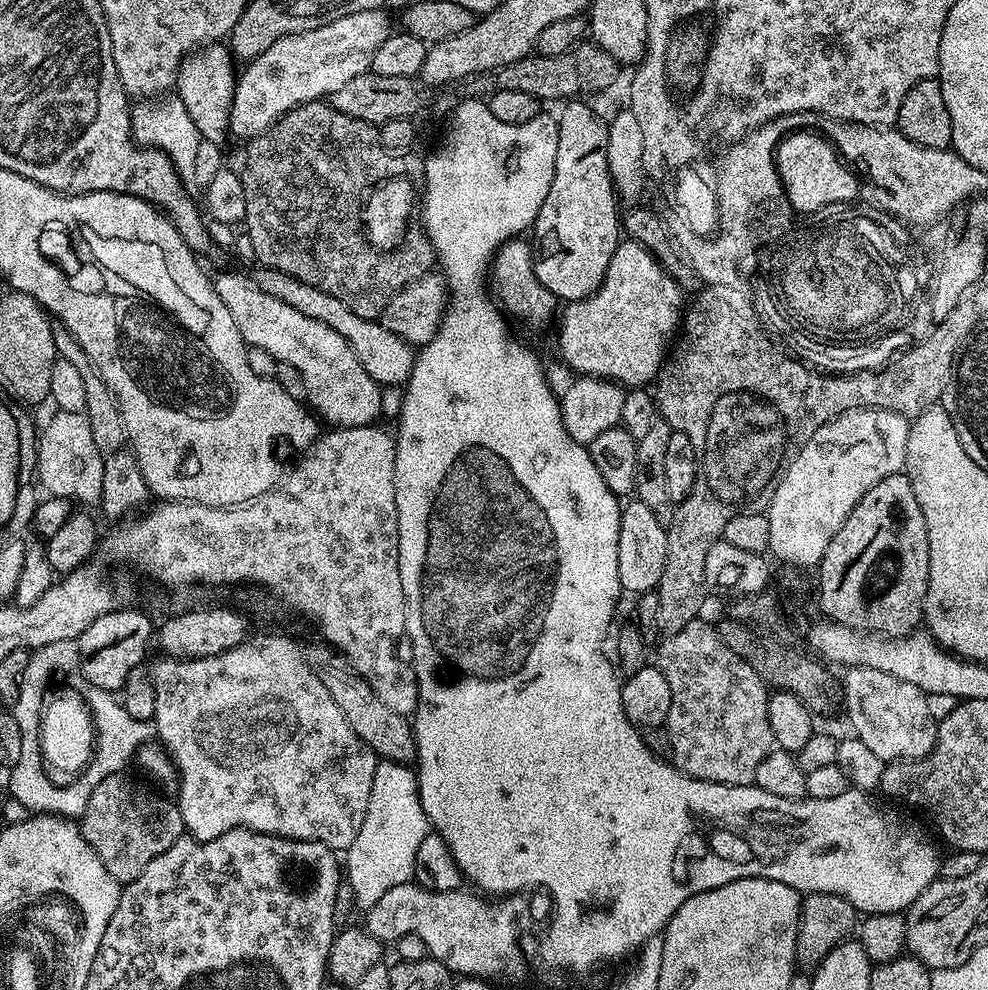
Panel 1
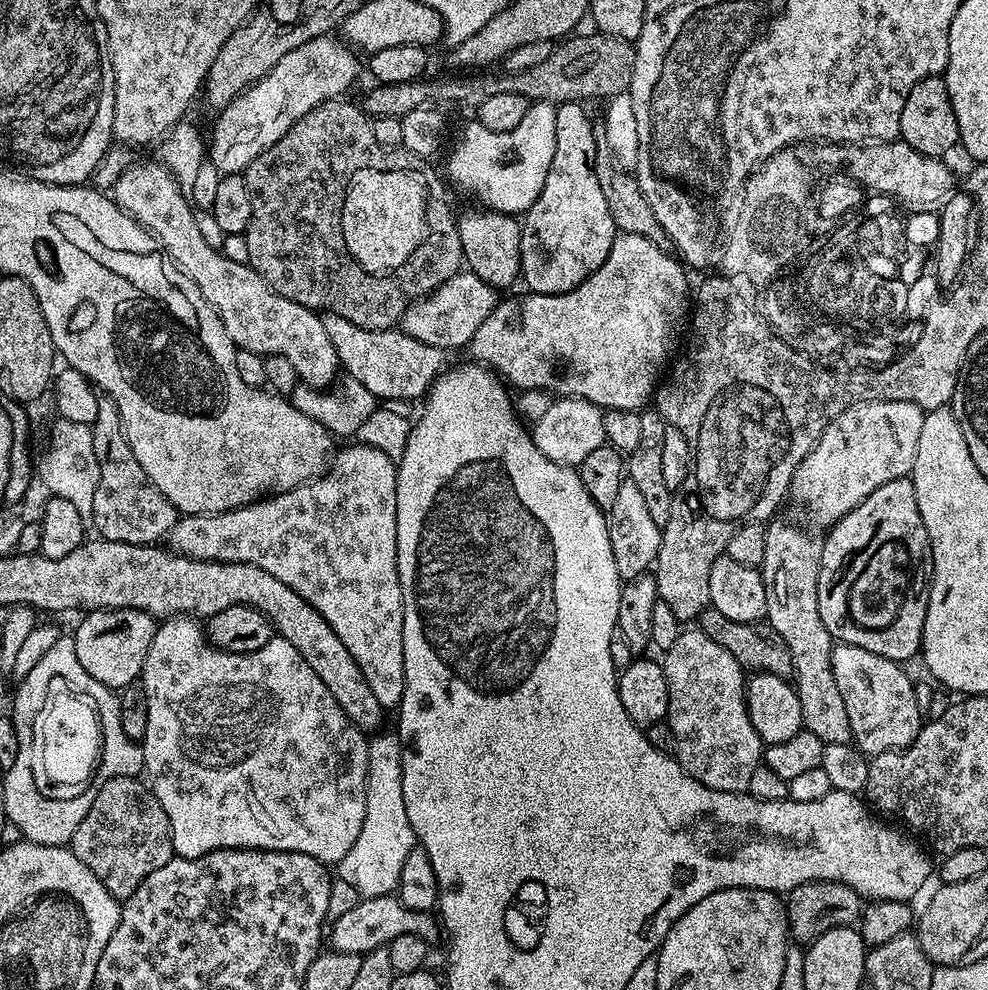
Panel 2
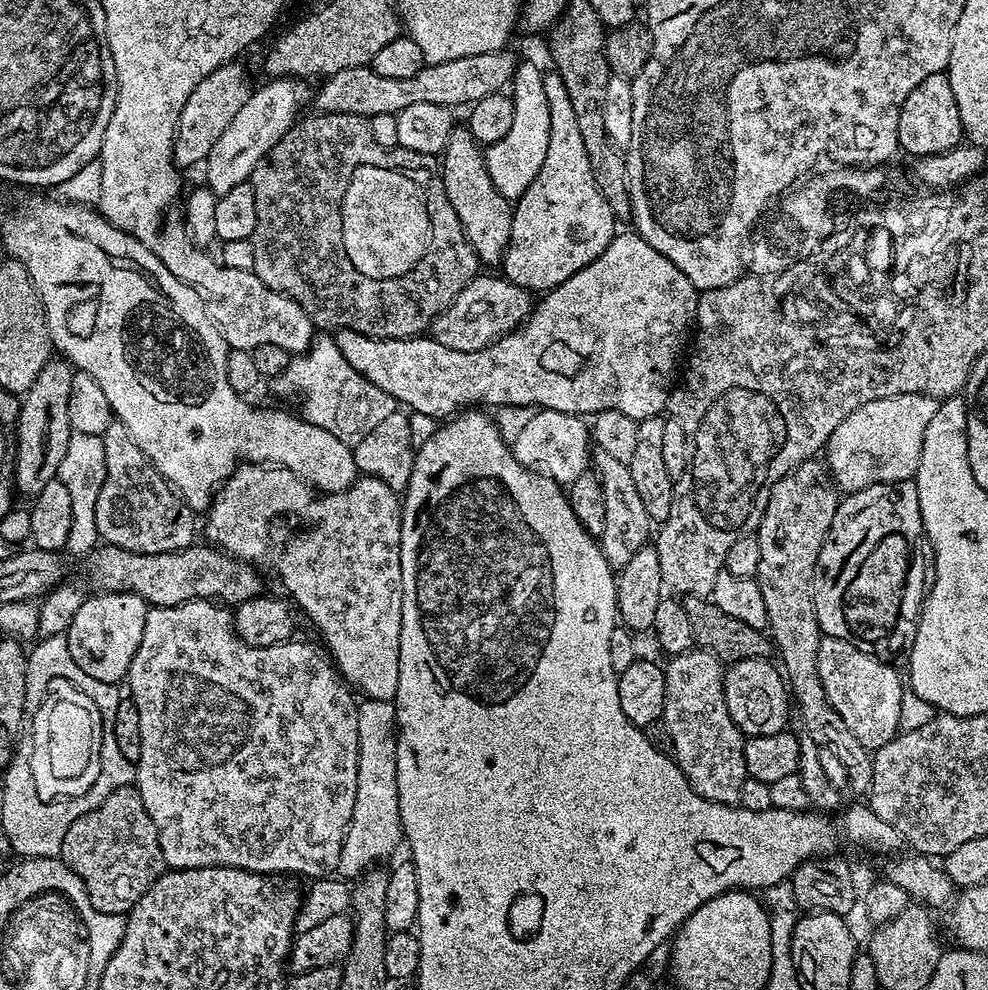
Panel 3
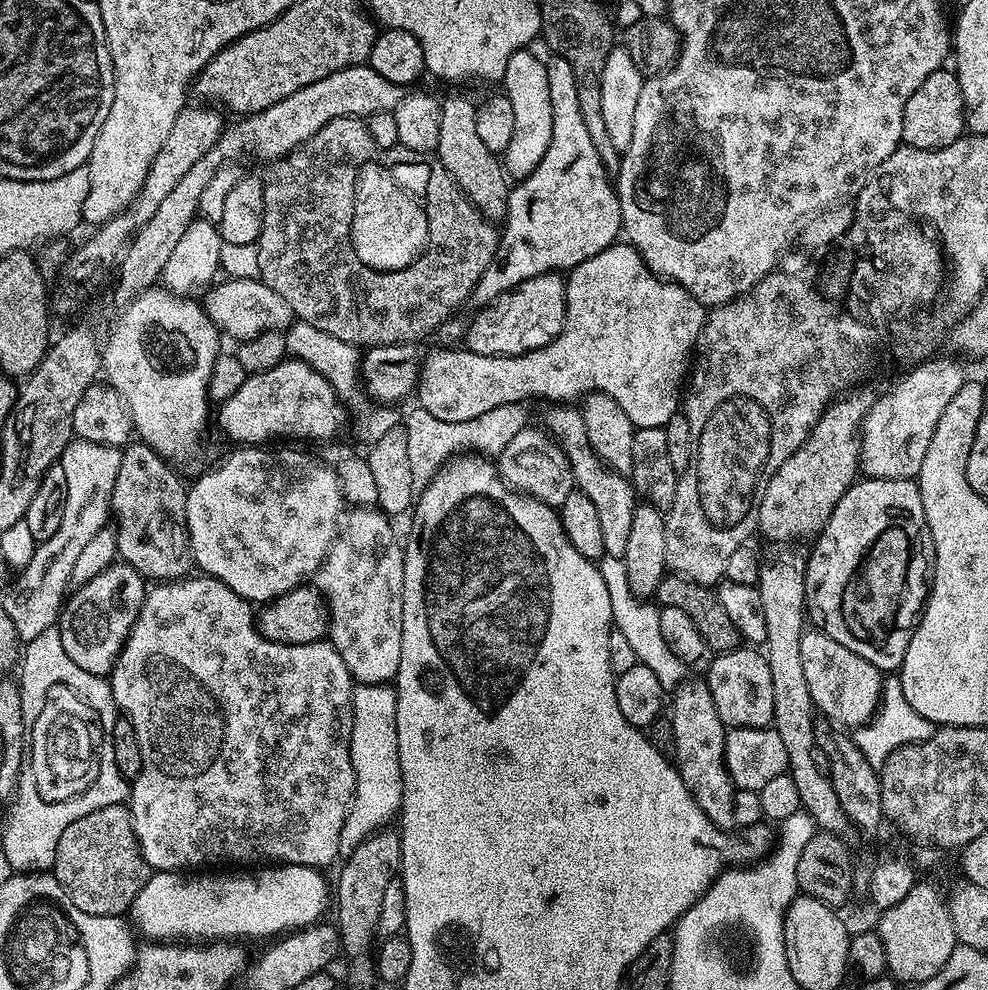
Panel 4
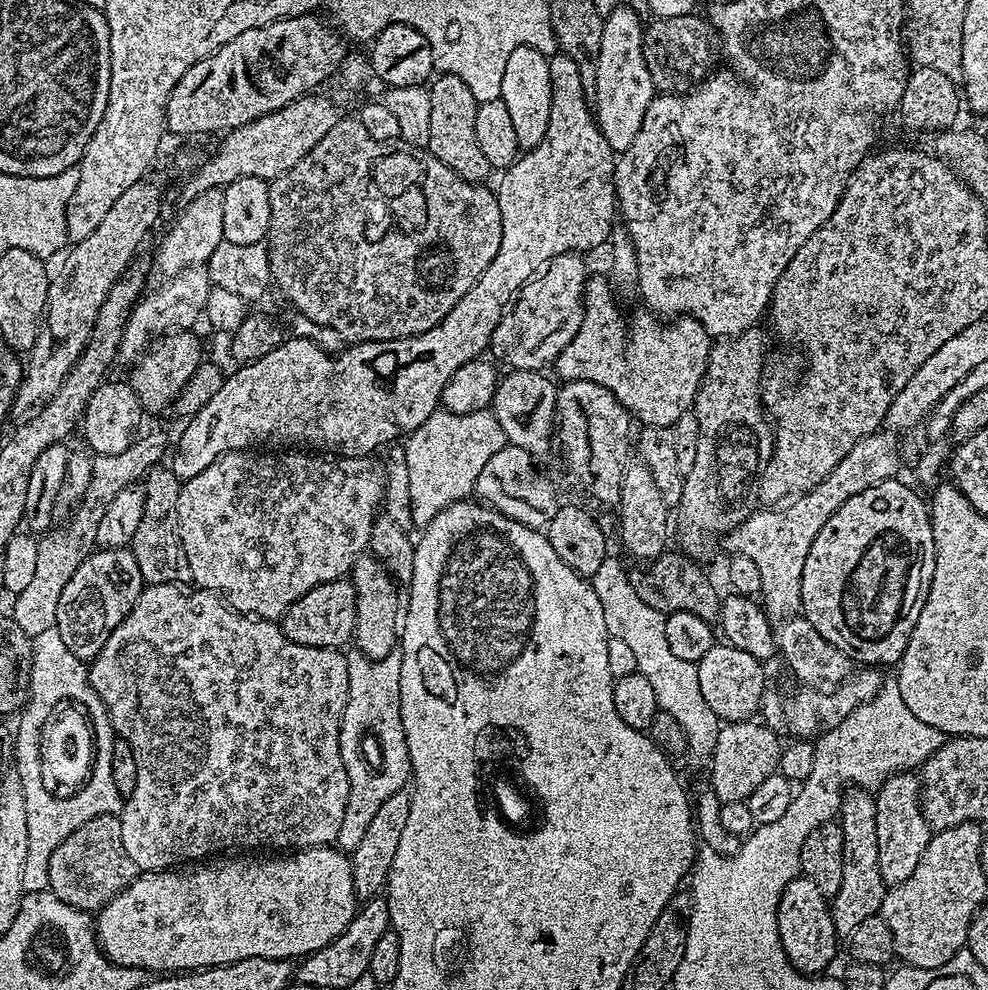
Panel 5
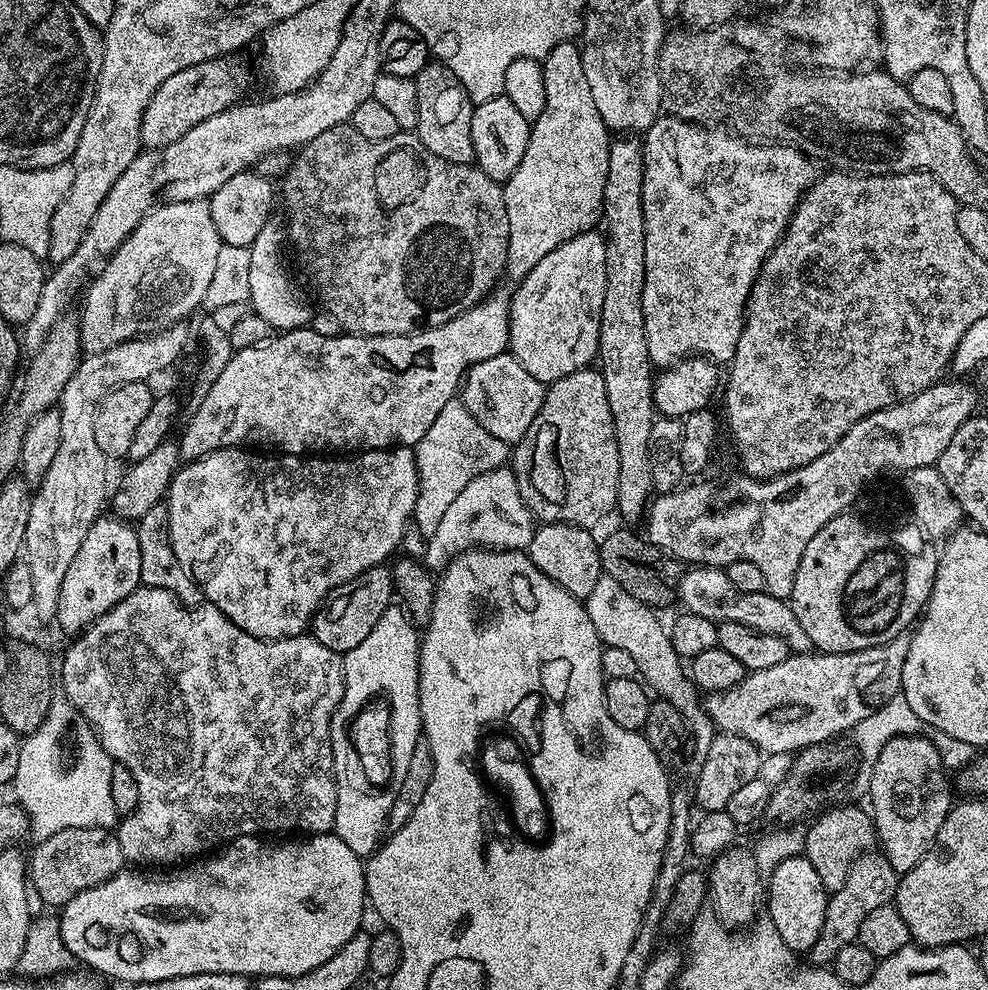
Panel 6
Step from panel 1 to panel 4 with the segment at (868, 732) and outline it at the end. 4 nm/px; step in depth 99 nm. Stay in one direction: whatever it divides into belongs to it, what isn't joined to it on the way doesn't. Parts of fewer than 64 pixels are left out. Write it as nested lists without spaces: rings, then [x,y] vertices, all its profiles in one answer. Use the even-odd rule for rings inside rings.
[[[809,627],[800,636],[802,650],[802,671],[806,677],[806,687],[817,709],[831,718],[833,723],[846,728],[857,728],[867,724],[876,715],[880,706],[880,694],[884,691],[885,677],[866,658],[858,658],[846,646],[834,642],[830,634],[819,628]]]

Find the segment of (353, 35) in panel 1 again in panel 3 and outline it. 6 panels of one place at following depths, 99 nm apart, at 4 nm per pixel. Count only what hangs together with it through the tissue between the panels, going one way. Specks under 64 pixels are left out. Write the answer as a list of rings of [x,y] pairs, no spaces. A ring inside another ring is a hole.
[[[272,78],[253,91],[252,97],[238,110],[238,115],[226,126],[226,130],[214,142],[206,161],[208,168],[208,180],[206,187],[215,194],[221,196],[234,186],[249,183],[252,179],[252,171],[258,166],[258,162],[270,151],[274,145],[291,130],[301,115],[300,107],[309,103],[309,81],[304,78]]]

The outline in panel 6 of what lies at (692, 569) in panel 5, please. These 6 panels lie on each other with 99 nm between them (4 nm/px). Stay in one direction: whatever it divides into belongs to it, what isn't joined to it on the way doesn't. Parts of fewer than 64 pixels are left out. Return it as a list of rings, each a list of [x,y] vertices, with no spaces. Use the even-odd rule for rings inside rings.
[[[620,526],[617,532],[609,534],[599,541],[600,566],[602,572],[614,578],[639,603],[644,603],[653,610],[661,610],[671,600],[675,601],[682,575],[681,561],[668,555],[658,546],[654,546],[643,535],[640,536],[628,526]]]

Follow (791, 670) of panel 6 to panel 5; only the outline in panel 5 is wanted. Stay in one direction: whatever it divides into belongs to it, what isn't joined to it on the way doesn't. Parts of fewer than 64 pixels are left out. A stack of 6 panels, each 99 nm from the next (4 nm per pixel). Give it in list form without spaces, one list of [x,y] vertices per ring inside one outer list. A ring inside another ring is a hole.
[[[864,666],[853,671],[847,680],[835,685],[831,690],[821,690],[816,686],[800,686],[797,692],[772,692],[764,697],[762,705],[762,720],[773,732],[785,734],[789,732],[792,738],[812,738],[817,734],[842,722],[846,714],[850,714],[863,704],[870,702],[874,694],[884,684],[885,677],[879,676],[877,669]],[[828,691],[828,692],[820,692]]]

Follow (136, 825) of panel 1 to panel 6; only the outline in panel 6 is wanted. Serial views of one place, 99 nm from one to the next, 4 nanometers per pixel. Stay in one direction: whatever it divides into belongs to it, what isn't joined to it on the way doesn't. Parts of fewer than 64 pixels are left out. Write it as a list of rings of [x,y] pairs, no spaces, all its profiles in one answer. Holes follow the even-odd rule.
[[[107,828],[58,830],[58,834],[39,841],[35,847],[32,856],[27,857],[27,879],[31,891],[48,904],[67,906],[70,898],[118,875],[126,864],[116,832]]]

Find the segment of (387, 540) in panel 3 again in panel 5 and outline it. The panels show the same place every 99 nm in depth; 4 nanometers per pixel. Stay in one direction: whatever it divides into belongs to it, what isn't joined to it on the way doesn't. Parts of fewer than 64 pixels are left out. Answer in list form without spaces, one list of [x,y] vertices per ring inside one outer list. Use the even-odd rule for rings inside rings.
[[[371,554],[357,560],[350,573],[356,588],[356,634],[354,644],[372,660],[389,656],[398,644],[398,625],[402,620],[402,596],[396,593],[397,581],[393,580],[384,565]]]

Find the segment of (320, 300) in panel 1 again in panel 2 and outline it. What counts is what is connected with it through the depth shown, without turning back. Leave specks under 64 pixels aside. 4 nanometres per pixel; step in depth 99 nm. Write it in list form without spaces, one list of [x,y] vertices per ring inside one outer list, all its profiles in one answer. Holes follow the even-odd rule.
[[[333,312],[323,313],[320,321],[322,326],[326,326],[330,342],[334,342],[334,350],[347,379],[360,382],[370,394],[376,396],[377,401],[419,401],[431,388],[436,377],[445,371],[445,349],[426,346],[418,342],[418,338],[410,338],[403,330],[366,330],[362,326],[354,326],[354,322],[342,318],[342,314]]]

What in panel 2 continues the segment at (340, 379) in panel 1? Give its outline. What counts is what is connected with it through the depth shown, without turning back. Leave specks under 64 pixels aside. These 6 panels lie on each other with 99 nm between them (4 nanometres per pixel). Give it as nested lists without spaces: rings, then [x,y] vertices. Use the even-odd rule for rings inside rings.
[[[129,163],[114,189],[116,205],[151,232],[177,268],[202,290],[237,349],[245,348],[263,357],[287,358],[305,385],[327,389],[341,367],[320,316],[290,298],[282,298],[247,264],[232,262],[221,249],[209,246],[198,231],[196,212],[184,189],[163,163],[155,163]]]

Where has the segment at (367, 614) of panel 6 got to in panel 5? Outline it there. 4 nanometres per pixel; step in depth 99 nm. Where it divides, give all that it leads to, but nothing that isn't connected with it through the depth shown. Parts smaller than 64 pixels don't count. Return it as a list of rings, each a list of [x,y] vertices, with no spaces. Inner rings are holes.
[[[348,578],[322,582],[314,586],[314,590],[306,590],[306,594],[302,594],[302,598],[298,598],[298,602],[294,602],[290,610],[286,610],[286,614],[280,617],[278,623],[284,636],[298,646],[343,649],[345,647],[343,644],[347,640],[349,643],[356,634],[356,588]]]

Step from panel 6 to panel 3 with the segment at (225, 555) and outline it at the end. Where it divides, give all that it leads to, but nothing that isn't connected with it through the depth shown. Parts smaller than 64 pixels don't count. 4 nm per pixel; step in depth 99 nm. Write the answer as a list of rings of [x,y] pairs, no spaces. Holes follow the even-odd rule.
[[[242,464],[216,489],[212,497],[212,504],[206,513],[207,539],[230,556],[257,562],[268,552],[268,531],[272,523],[279,516],[307,513],[313,503],[312,485],[290,469],[275,464]]]

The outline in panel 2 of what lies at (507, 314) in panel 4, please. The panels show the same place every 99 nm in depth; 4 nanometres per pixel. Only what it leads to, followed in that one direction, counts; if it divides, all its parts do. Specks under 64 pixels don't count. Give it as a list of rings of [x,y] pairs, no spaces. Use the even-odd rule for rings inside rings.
[[[461,270],[454,278],[450,278],[442,286],[438,286],[424,299],[416,301],[404,312],[399,327],[410,338],[418,338],[431,348],[460,348],[477,339],[482,322],[490,318],[498,303],[497,289],[491,288],[482,278],[472,272]]]

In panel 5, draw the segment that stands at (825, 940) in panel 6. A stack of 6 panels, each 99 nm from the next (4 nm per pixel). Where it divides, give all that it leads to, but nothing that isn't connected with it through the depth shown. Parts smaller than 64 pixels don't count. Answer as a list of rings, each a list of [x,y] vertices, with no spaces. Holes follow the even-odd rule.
[[[864,790],[845,791],[840,803],[838,823],[844,839],[842,886],[838,886],[838,894],[831,897],[830,907],[837,937],[847,938],[854,934],[854,929],[865,918],[879,913],[886,891],[882,870],[878,870],[878,814],[875,795]]]

